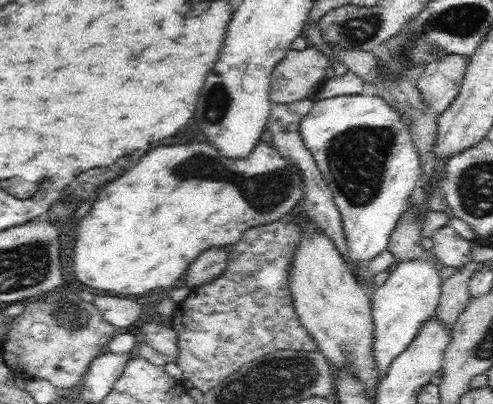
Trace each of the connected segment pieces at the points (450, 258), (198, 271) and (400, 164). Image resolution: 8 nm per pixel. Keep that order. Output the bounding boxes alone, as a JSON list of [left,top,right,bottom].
[[431,224,474,270],[186,248,230,288],[300,92,424,264]]

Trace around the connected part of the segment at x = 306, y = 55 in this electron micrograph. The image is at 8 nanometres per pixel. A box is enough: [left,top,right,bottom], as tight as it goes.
[271,44,331,104]

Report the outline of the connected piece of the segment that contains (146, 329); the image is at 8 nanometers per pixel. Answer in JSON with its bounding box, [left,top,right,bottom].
[141,323,180,363]

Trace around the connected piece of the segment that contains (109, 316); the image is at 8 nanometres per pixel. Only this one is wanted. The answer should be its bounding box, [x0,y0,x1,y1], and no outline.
[94,296,144,331]

